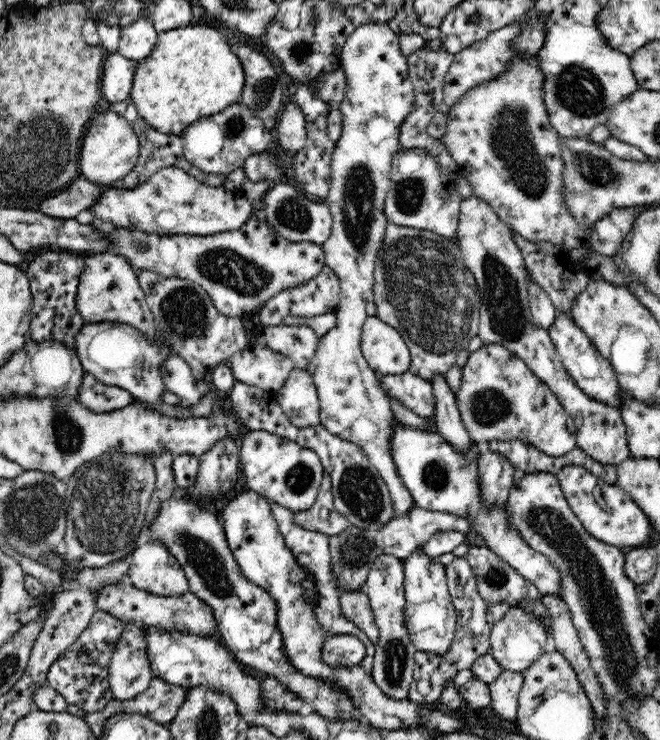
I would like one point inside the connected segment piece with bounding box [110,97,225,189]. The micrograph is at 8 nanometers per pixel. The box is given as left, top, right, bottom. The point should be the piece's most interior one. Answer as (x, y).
(158, 150)

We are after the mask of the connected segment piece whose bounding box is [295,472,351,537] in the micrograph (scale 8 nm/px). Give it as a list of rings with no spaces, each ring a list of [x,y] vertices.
[[[324,472],[314,504],[308,510],[298,511],[295,514],[296,523],[301,528],[324,533],[330,537],[340,534],[351,524],[343,514],[336,510],[333,500],[331,476]]]

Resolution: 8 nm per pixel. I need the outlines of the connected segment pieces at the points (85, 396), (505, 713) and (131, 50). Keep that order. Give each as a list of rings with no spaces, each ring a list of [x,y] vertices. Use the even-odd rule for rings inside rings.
[[[89,372],[83,374],[77,398],[86,408],[100,412],[118,410],[130,402],[135,402],[126,390],[103,384]]]
[[[503,671],[492,684],[489,684],[491,694],[490,706],[502,718],[512,720],[516,717],[517,698],[523,686],[523,673]]]
[[[140,18],[131,25],[121,28],[117,53],[124,58],[136,61],[147,58],[156,46],[159,32],[148,18]]]

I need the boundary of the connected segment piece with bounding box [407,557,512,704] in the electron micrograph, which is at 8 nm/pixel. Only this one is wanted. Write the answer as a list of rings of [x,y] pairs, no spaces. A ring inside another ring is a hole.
[[[453,557],[444,565],[446,584],[450,591],[450,598],[456,611],[455,632],[450,650],[440,656],[417,650],[414,654],[415,665],[413,680],[409,686],[407,699],[410,703],[435,704],[438,703],[442,686],[446,680],[453,678],[458,670],[470,668],[480,656],[490,651],[490,635],[494,623],[504,618],[508,609],[512,607],[507,602],[486,602],[478,592],[475,574],[470,563],[463,557]]]

